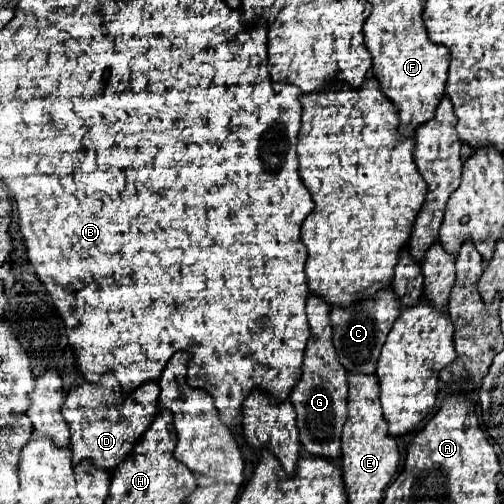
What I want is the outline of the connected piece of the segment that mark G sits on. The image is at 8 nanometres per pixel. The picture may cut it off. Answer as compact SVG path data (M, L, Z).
M311 295L307 299L307 319L311 325L311 337L305 349L303 375L289 399L297 413L297 427L303 451L313 457L327 457L335 461L341 455L341 429L347 419L347 371L337 361L327 303Z

